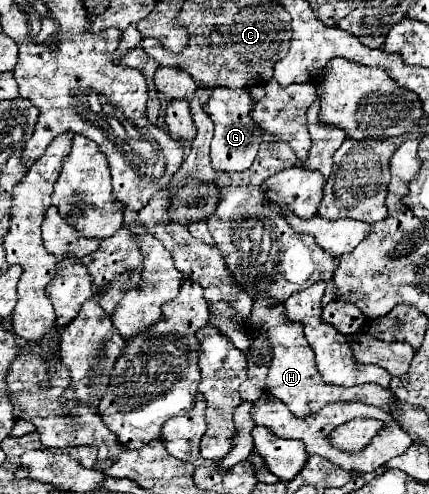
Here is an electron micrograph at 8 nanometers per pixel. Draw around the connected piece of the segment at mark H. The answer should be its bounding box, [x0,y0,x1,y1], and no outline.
[249,290,397,418]

